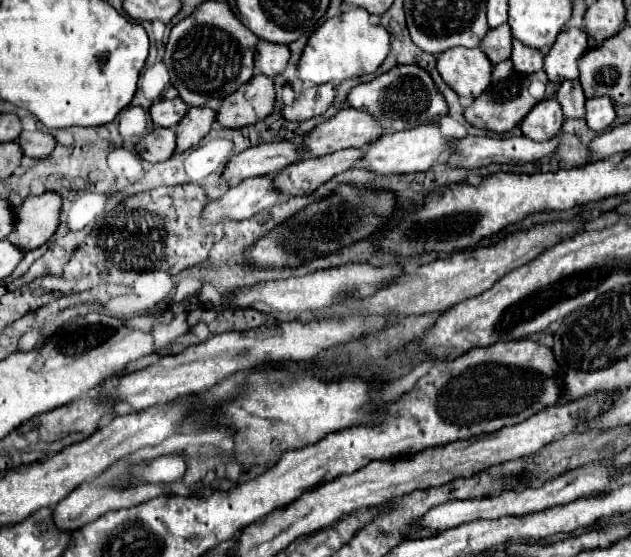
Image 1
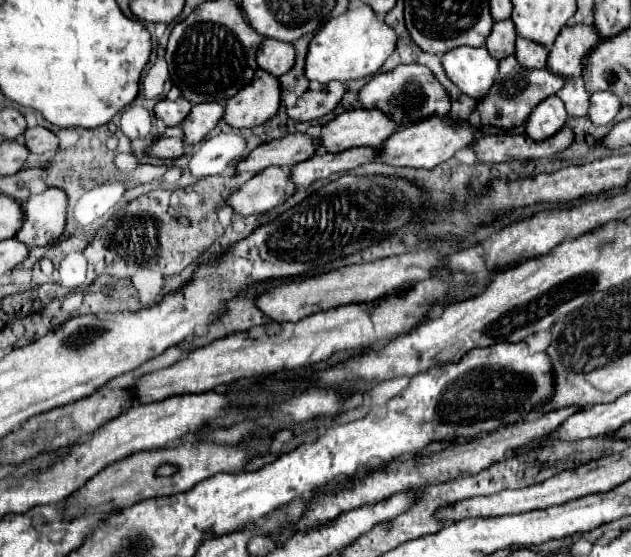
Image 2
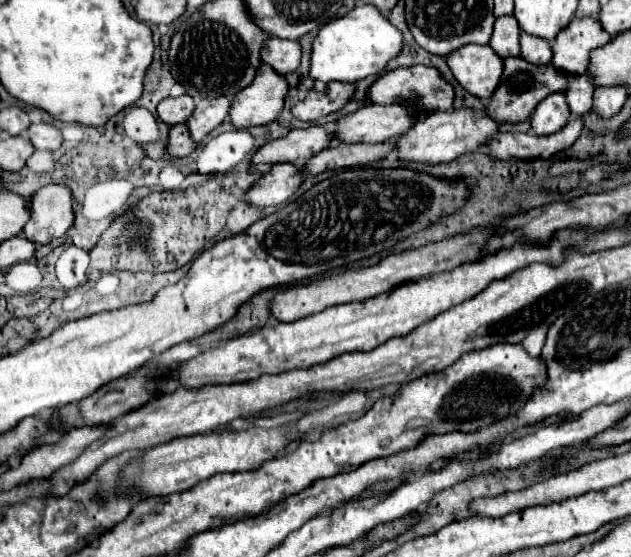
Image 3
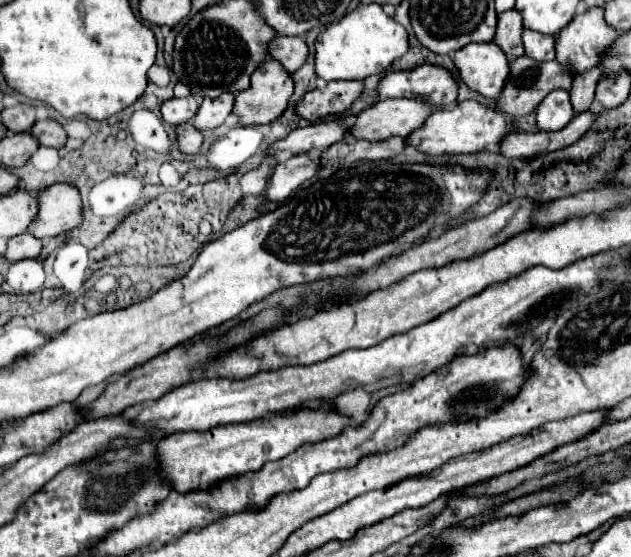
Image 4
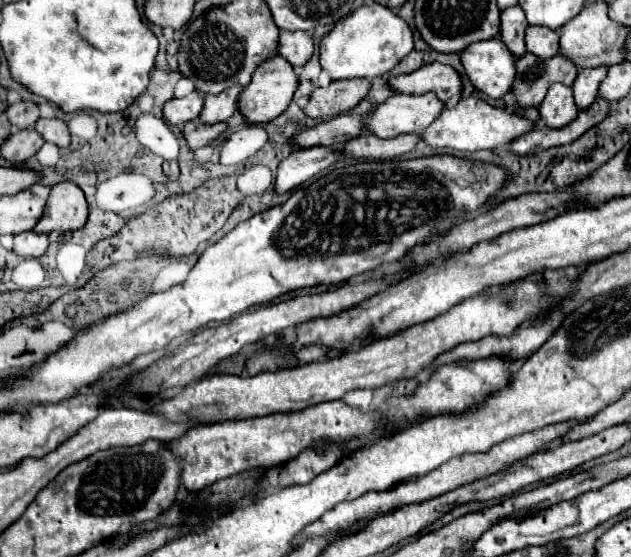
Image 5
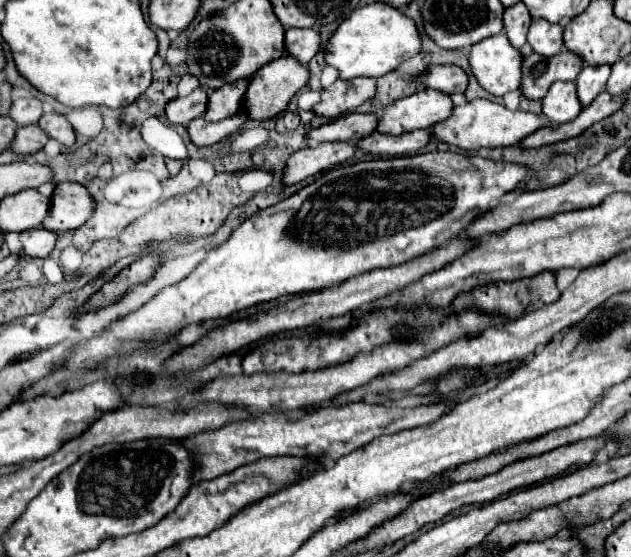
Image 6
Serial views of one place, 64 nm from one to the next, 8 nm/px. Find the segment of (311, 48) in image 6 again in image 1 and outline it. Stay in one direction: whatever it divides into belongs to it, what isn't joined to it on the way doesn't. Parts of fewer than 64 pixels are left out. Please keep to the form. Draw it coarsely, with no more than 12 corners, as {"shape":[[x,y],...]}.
{"shape":[[258,42],[256,72],[274,78],[286,70],[288,46]]}

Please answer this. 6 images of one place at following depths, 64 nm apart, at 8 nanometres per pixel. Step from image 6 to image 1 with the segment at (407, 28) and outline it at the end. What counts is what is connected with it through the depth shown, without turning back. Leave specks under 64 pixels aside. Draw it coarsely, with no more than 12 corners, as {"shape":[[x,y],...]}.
{"shape":[[364,8],[326,20],[308,40],[304,82],[374,74],[390,32]]}

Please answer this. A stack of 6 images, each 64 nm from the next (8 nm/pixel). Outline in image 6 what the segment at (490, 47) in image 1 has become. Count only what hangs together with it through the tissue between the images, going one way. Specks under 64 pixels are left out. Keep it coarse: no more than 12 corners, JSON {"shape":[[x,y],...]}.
{"shape":[[524,2],[504,10],[504,30],[514,48],[526,44],[532,16]]}

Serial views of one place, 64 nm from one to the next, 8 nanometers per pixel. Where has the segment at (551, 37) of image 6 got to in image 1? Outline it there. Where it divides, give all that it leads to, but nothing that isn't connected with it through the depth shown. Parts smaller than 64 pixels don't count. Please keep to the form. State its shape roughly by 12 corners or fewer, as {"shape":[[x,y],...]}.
{"shape":[[514,40],[514,68],[522,74],[542,70],[544,54]]}

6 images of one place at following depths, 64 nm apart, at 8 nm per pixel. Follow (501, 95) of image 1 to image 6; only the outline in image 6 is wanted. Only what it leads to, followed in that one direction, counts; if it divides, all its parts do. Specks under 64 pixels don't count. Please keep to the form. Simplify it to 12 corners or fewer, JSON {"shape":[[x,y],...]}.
{"shape":[[568,50],[532,52],[522,94],[542,100],[556,80],[576,80],[584,60]]}

